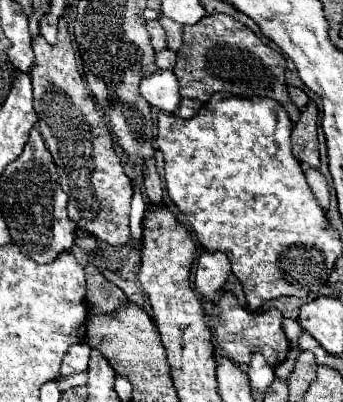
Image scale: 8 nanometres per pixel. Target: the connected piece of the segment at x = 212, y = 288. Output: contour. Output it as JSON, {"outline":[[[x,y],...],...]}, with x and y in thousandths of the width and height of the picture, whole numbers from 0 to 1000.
{"outline":[[[592,627],[569,672],[569,716],[586,736],[621,746],[633,736],[633,721],[644,721],[644,711],[662,701],[668,682],[673,657],[650,627]]]}

